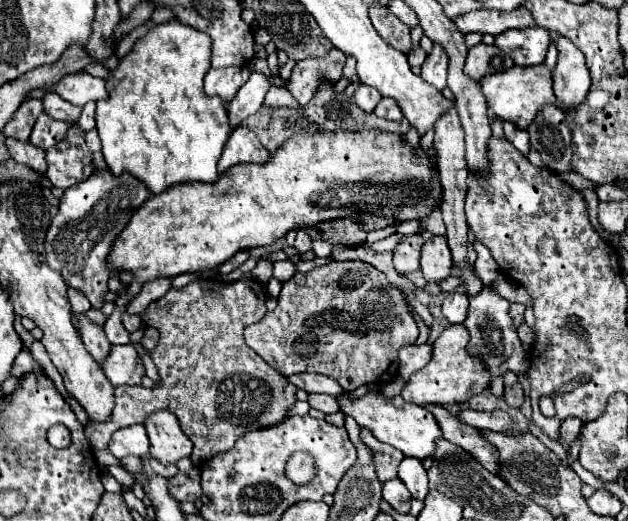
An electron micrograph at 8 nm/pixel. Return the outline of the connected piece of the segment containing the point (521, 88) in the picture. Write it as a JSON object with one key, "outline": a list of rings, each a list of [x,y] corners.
{"outline":[[[545,63],[533,65],[533,67],[511,67],[501,73],[493,73],[489,77],[483,77],[481,81],[483,93],[487,97],[489,107],[493,113],[503,119],[519,125],[521,129],[527,129],[535,115],[545,107],[545,105],[561,105],[559,99],[555,99],[553,87],[551,87],[551,71],[547,69]]]}

